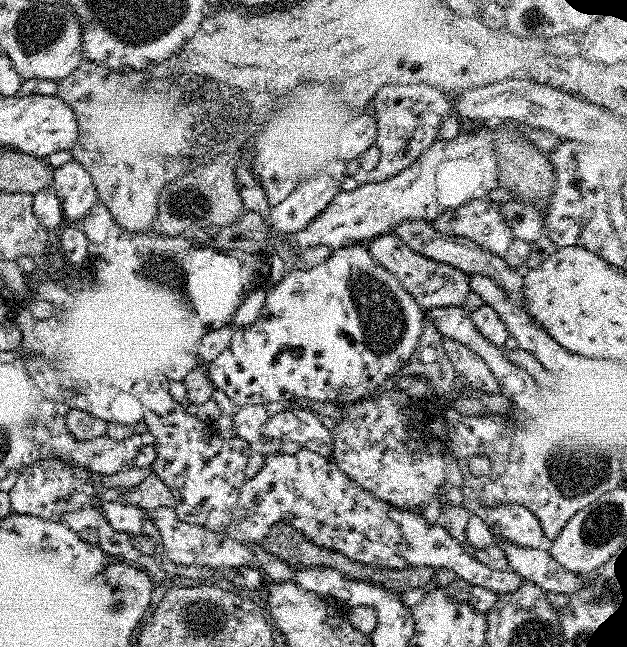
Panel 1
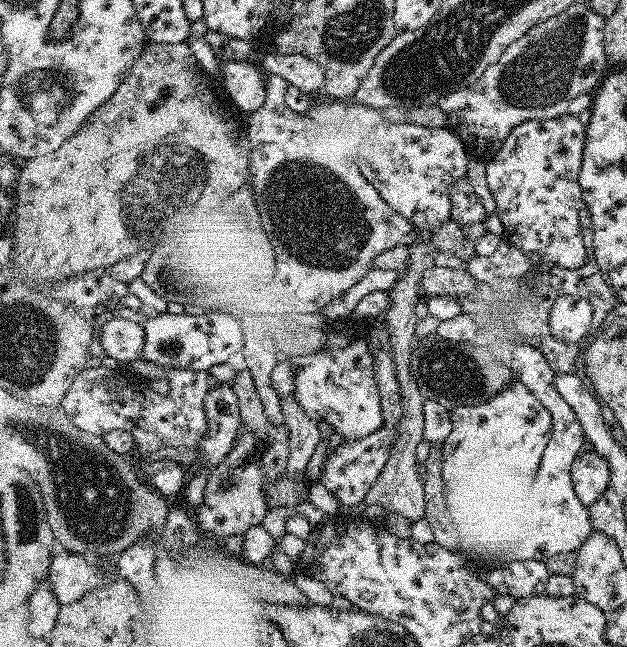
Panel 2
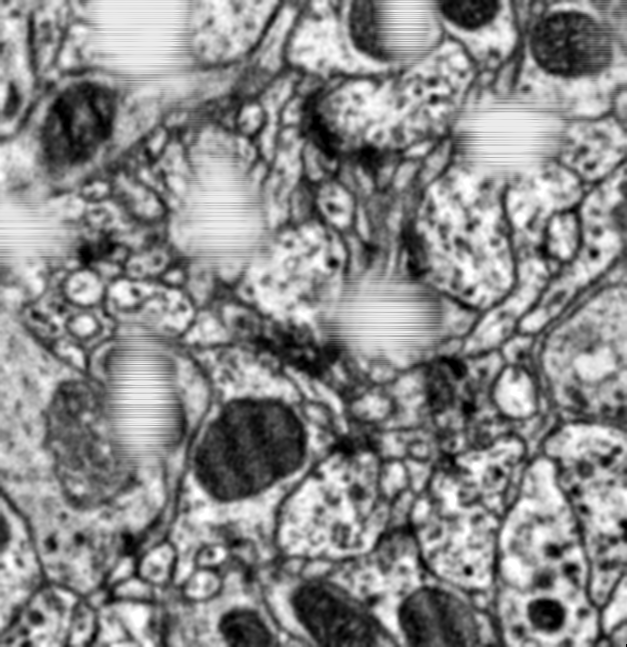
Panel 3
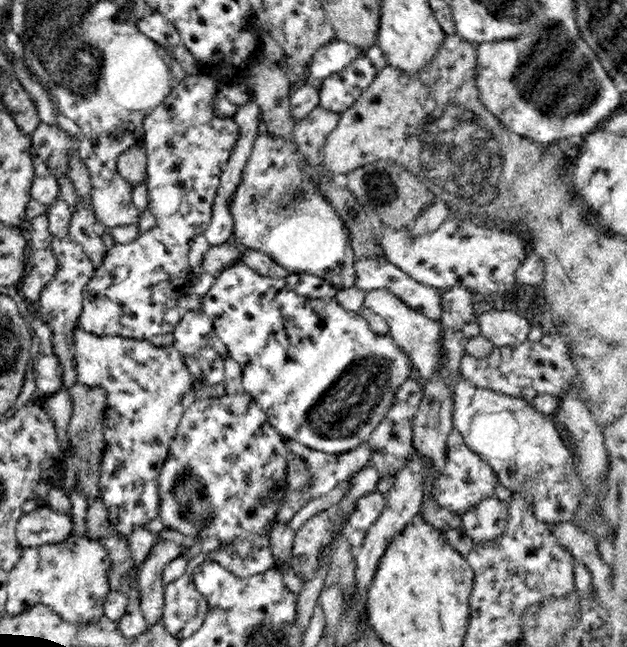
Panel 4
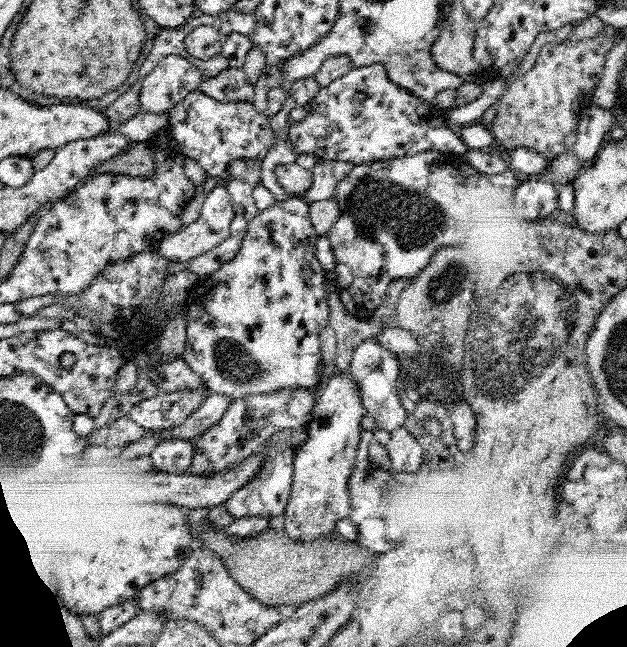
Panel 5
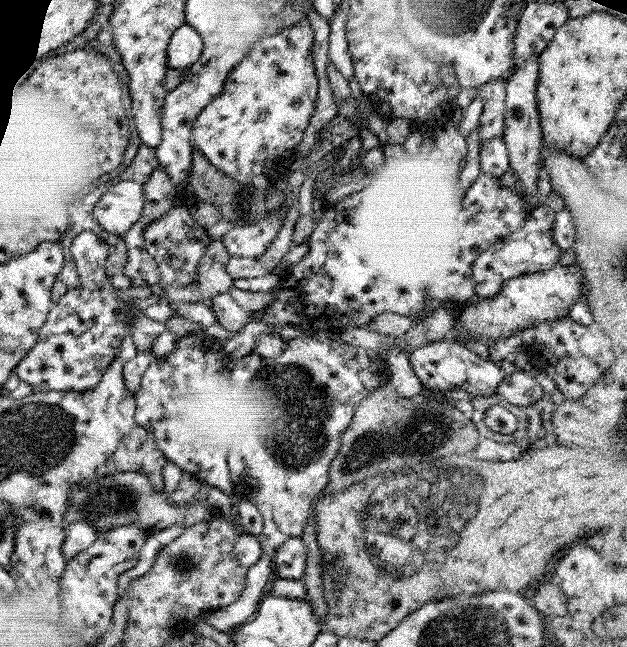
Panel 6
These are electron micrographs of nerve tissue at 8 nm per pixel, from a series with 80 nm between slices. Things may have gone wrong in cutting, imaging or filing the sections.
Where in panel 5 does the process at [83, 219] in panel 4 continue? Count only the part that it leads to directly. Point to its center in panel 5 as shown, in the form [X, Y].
[230, 83]

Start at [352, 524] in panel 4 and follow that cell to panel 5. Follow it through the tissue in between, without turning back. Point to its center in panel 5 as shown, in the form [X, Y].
[172, 456]

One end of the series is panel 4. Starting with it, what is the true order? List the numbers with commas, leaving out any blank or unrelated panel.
4, 1, 5, 6, 3, 2

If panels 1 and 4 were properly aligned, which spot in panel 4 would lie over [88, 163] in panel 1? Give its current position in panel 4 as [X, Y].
[385, 82]

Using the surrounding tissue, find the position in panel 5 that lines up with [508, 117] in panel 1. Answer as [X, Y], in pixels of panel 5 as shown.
[331, 589]

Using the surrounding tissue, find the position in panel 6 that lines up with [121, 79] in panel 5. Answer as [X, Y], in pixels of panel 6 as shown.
[110, 162]

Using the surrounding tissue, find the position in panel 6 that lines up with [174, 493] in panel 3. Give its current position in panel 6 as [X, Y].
[324, 496]

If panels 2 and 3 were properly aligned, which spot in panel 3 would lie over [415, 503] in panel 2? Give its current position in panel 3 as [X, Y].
[397, 183]

